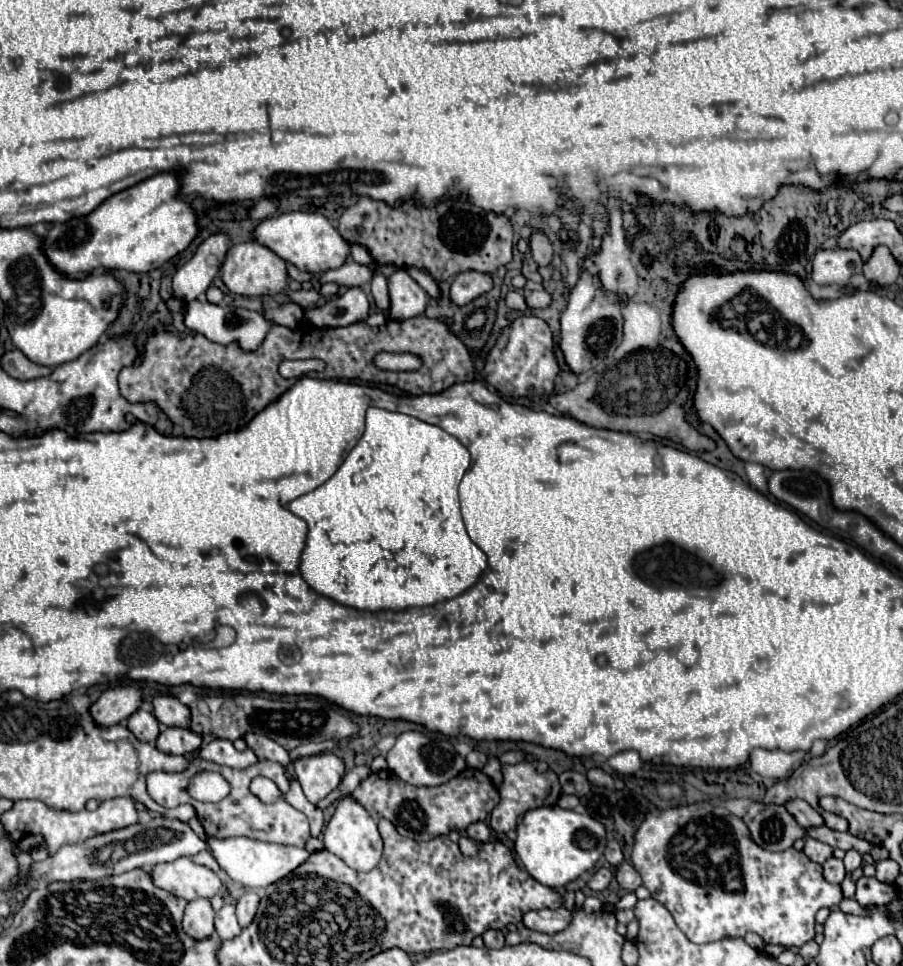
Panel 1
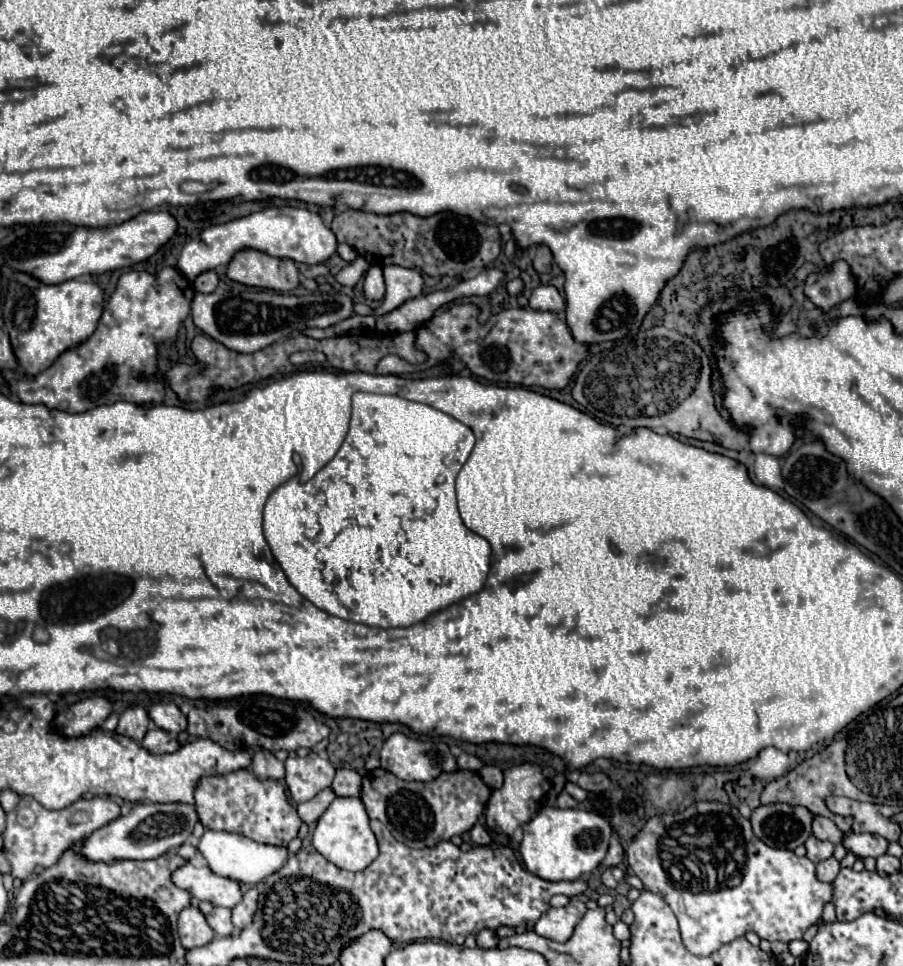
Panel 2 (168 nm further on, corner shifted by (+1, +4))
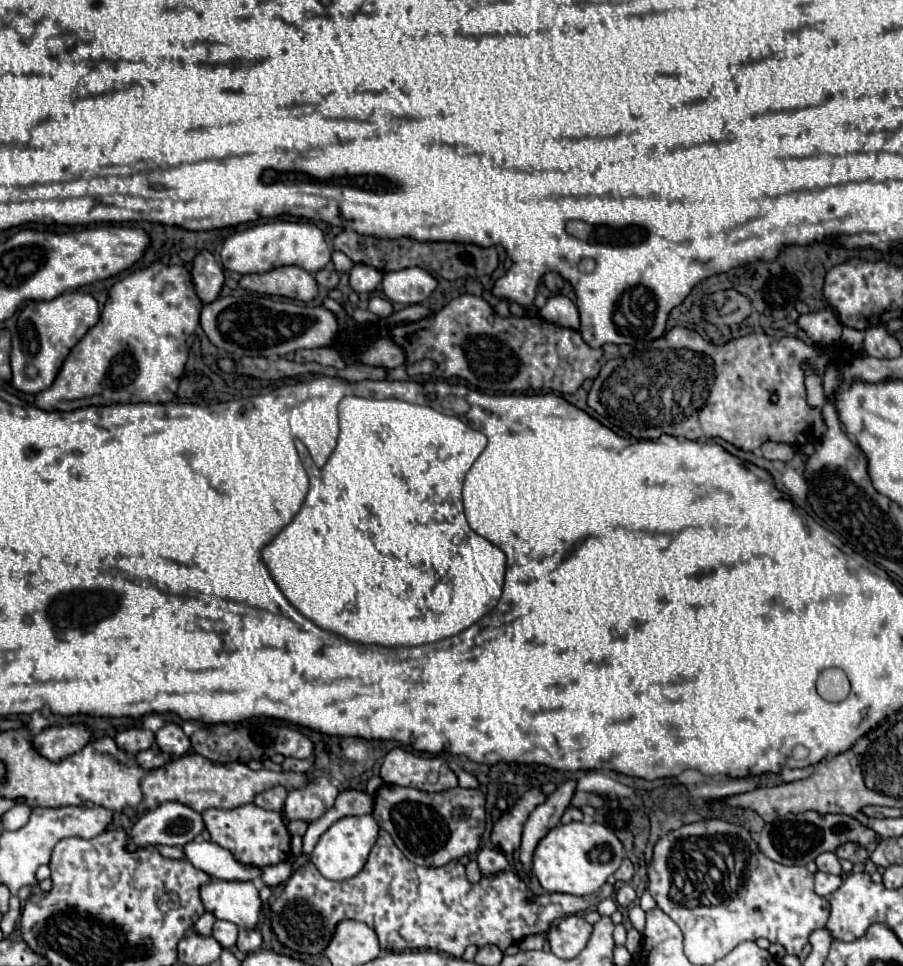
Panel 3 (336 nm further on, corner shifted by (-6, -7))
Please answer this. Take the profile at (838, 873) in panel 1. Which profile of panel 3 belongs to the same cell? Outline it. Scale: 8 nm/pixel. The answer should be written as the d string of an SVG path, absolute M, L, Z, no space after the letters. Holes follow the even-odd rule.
M817 872L815 874L815 892L823 898L827 898L831 892L835 892L841 884L841 876L833 876L833 874L825 874L825 872Z

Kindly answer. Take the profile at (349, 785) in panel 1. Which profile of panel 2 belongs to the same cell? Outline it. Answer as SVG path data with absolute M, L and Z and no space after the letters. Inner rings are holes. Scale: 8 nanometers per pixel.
M328 787L328 789L322 789L312 801L306 801L306 803L300 803L298 805L298 815L302 817L302 821L304 823L314 823L326 809L328 809L328 805L334 801L334 791L332 791L332 787Z

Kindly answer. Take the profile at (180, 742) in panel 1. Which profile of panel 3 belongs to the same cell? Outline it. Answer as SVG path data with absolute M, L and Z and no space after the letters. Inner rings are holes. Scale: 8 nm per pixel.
M153 744L149 750L139 752L139 754L135 756L135 760L137 760L137 764L139 764L141 768L159 768L159 766L165 764L165 756L163 756L163 752L159 752L159 748L157 748L155 744Z

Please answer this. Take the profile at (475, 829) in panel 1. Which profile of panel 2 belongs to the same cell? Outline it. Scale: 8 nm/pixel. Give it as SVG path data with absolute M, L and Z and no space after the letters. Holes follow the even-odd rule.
M476 823L472 829L470 829L470 837L472 837L472 843L474 845L490 845L490 835L488 835L488 831L484 829L484 825L480 825L480 823Z

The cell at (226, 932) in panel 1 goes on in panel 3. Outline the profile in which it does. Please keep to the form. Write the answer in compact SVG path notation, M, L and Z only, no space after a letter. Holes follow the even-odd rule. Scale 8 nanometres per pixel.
M217 920L213 924L213 938L223 946L223 948L233 948L237 942L239 928L233 922L227 920Z

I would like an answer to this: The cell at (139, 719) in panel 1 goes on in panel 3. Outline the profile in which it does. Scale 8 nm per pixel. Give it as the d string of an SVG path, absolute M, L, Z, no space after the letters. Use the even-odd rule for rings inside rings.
M129 728L129 730L123 730L115 736L117 748L125 750L131 756L135 756L141 750L147 750L153 744L153 740L155 740L153 732L141 730L141 728Z

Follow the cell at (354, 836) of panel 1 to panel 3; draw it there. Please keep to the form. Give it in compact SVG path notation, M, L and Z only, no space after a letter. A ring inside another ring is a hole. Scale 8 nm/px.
M371 814L341 818L325 834L321 834L319 842L315 844L315 848L311 852L311 862L315 864L315 868L319 868L319 872L325 878L347 880L347 878L355 876L355 872L359 872L359 868L363 868L363 864L367 862L369 850L373 848L375 840L377 840L377 832L379 832L379 826Z

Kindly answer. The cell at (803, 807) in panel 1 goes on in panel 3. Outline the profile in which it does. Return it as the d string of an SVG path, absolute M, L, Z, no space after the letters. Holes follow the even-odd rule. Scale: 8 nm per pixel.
M843 844L843 848L839 848L835 854L839 858L845 858L845 860L853 862L855 866L857 864L865 864L865 860L869 858L869 852L863 846L859 846L859 844Z

